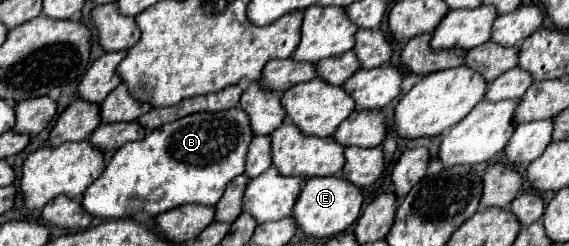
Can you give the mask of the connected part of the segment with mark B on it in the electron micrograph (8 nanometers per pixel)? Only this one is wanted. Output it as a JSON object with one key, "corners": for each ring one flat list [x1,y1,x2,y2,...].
{"corners":[[240,106,214,114,198,112,184,116,172,124,164,124,162,128,152,130,150,134,146,134,144,140,128,142,122,148,118,148,114,156,106,162,106,168,100,174,100,178,86,188,80,204,90,216,96,218,132,218,136,212,168,212,182,204,214,206,220,200,226,184,244,172,244,158,252,138,254,134,250,130,248,116]]}

